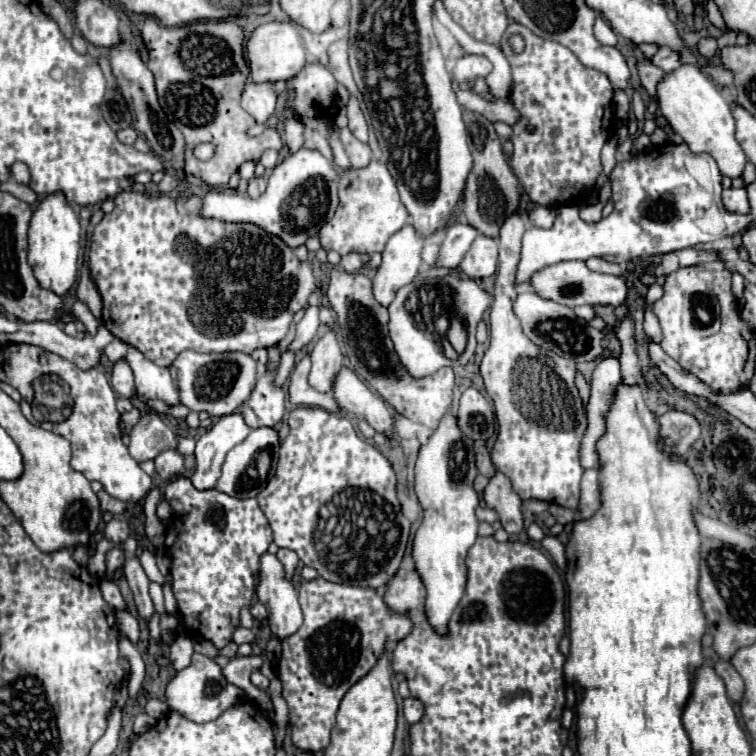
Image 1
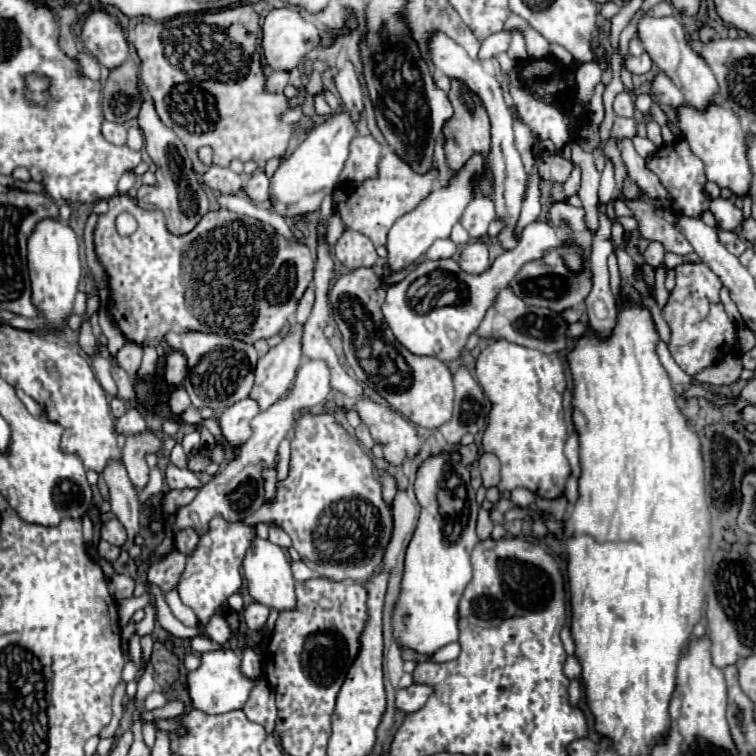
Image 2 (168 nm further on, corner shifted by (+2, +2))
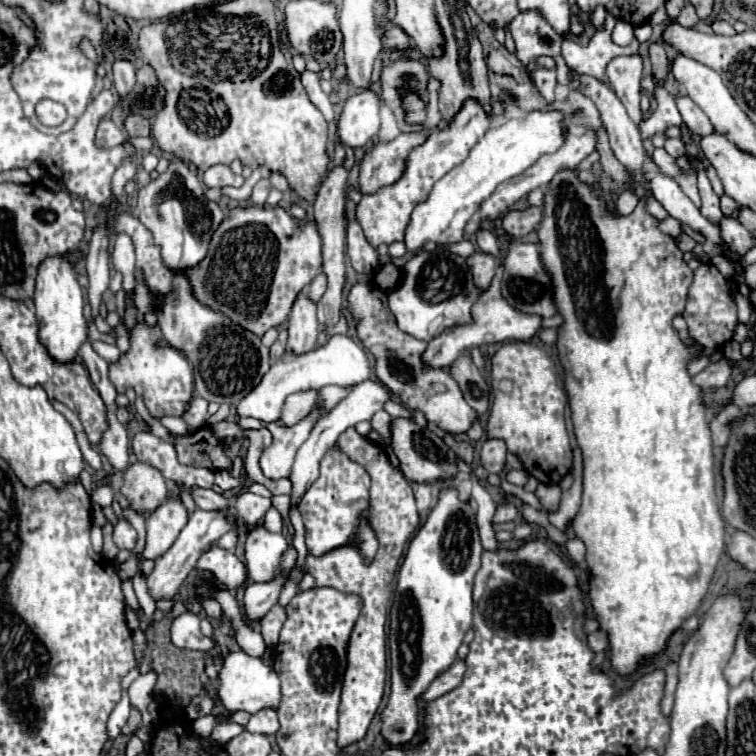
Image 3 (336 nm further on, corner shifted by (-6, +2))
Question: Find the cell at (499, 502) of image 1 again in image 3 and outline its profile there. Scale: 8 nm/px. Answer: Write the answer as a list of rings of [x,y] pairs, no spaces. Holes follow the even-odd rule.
[[[488,438],[488,440],[482,444],[480,460],[482,460],[482,466],[484,466],[488,472],[498,474],[498,472],[504,468],[504,464],[506,464],[506,444],[504,444],[504,440]]]

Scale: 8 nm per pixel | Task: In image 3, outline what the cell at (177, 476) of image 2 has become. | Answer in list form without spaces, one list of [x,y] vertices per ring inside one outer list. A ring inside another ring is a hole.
[[[194,488],[194,490],[192,490],[192,498],[194,498],[194,502],[196,502],[196,506],[198,506],[200,510],[224,512],[224,510],[230,508],[230,502],[228,502],[222,494],[218,494],[218,492],[214,492],[214,490]]]

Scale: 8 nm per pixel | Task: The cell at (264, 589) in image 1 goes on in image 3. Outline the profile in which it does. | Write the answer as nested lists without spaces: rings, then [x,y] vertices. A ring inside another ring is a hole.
[[[254,526],[246,538],[246,566],[250,580],[268,582],[274,578],[280,556],[288,548],[282,534],[274,534],[264,526]]]

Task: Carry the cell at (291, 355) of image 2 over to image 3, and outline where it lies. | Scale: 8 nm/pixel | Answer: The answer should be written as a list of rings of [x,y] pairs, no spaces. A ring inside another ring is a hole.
[[[300,292],[294,300],[294,306],[288,316],[288,348],[296,354],[312,350],[318,340],[318,320],[316,320],[316,304]]]

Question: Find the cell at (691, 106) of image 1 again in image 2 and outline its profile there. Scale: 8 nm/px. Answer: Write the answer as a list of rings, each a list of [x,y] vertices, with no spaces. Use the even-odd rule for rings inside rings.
[[[682,104],[676,108],[678,128],[684,134],[690,150],[704,162],[706,178],[716,182],[720,188],[730,188],[734,194],[744,196],[750,186],[750,166],[746,160],[746,132],[740,126],[734,110],[708,104],[704,110],[696,110],[694,106]]]

